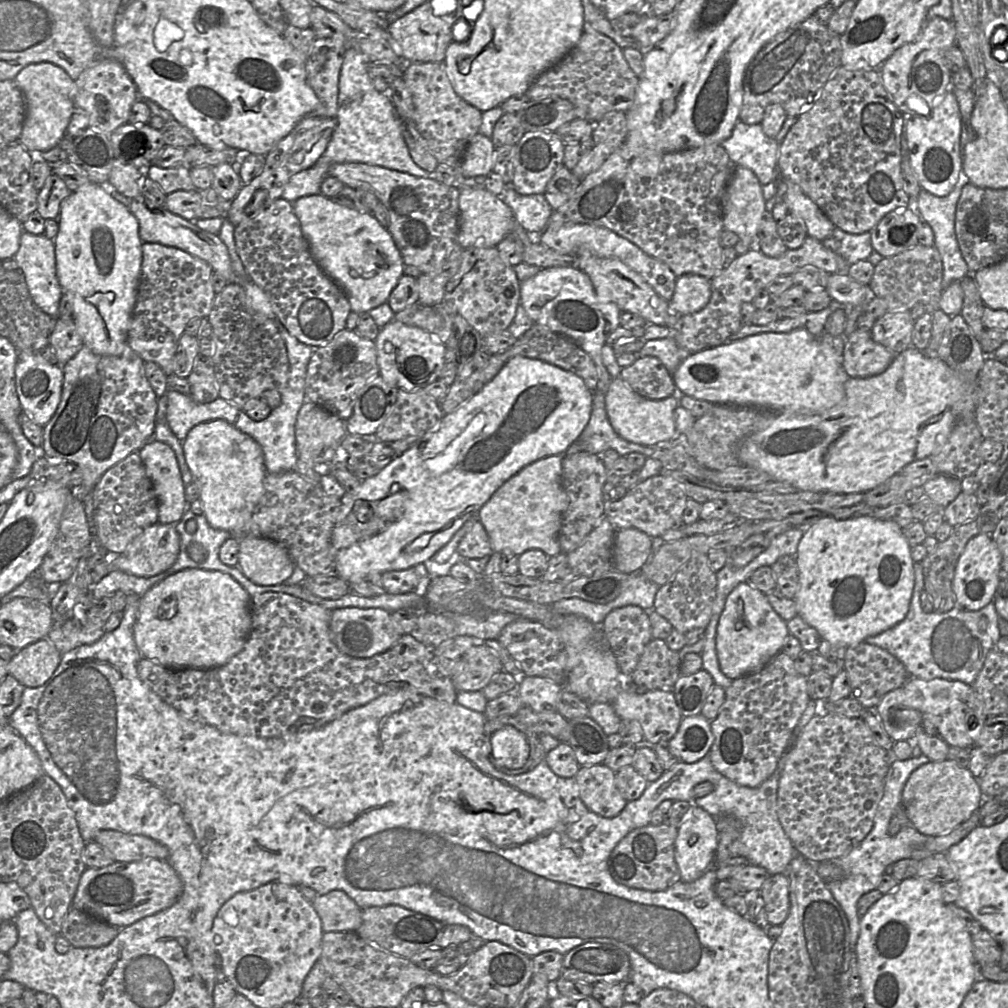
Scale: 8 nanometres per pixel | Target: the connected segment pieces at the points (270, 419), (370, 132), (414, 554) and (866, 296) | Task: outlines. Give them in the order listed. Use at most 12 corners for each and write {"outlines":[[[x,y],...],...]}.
{"outlines":[[[290,335],[281,403],[262,421],[240,410],[233,425],[260,445],[267,473],[294,471],[299,410],[315,347]],[[347,45],[337,125],[323,155],[282,199],[320,194],[335,163],[432,178],[412,160],[402,119]],[[512,357],[340,499],[348,584],[432,556],[561,455],[593,392]],[[846,273],[830,274],[825,289],[845,307],[876,297]]]}

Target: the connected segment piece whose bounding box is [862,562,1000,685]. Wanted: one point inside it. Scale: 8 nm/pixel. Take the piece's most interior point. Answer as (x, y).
(950, 646)

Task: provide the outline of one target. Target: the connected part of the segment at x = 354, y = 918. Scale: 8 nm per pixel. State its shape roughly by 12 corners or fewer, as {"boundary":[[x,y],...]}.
{"boundary":[[345,892],[313,902],[324,932],[356,932],[362,909]]}

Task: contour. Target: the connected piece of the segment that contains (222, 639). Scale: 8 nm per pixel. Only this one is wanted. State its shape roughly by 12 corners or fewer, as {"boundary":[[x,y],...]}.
{"boundary":[[190,568],[151,587],[133,626],[171,670],[225,665],[251,631],[230,575]]}

